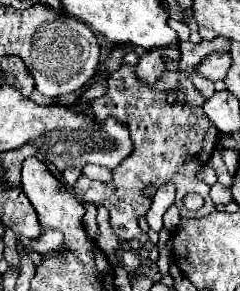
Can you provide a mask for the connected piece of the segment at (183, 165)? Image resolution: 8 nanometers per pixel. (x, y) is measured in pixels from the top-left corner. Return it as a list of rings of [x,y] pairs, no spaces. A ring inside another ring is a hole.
[[[121,66],[117,72],[113,72],[107,78],[107,84],[109,84],[107,94],[93,100],[89,108],[97,120],[105,120],[105,118],[113,116],[129,126],[129,132],[133,138],[133,154],[129,154],[129,158],[125,158],[119,164],[119,168],[113,170],[111,184],[93,182],[83,176],[73,186],[73,192],[79,200],[103,204],[109,210],[109,224],[115,230],[119,240],[127,242],[129,238],[137,238],[145,246],[147,234],[139,228],[137,218],[143,216],[151,206],[151,200],[145,198],[141,192],[147,184],[161,186],[167,180],[175,182],[177,184],[175,204],[181,210],[181,216],[185,216],[185,218],[201,218],[215,208],[209,198],[209,186],[203,184],[201,180],[197,180],[197,174],[209,162],[209,156],[217,146],[219,130],[215,126],[211,126],[207,122],[207,118],[203,118],[203,120],[195,118],[187,104],[185,106],[165,104],[165,94],[169,90],[177,90],[177,92],[187,94],[187,102],[203,106],[205,98],[197,92],[197,88],[191,84],[191,80],[183,74],[165,72],[163,78],[159,78],[155,84],[143,84],[135,78],[133,66]],[[187,194],[201,194],[205,198],[205,206],[201,210],[189,212],[183,206],[183,198]]]

